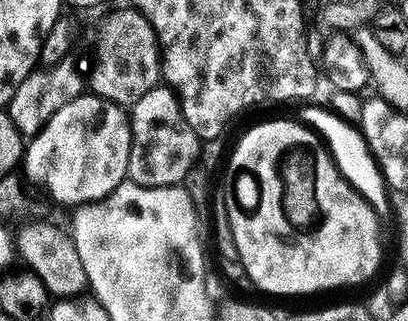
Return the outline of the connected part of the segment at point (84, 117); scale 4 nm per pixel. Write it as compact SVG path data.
M84 92L59 108L58 112L54 112L39 133L27 143L22 170L28 178L30 176L34 181L41 182L52 193L56 202L98 202L110 191L118 189L121 182L127 179L131 143L132 124L129 111L117 102L108 102L91 92Z

